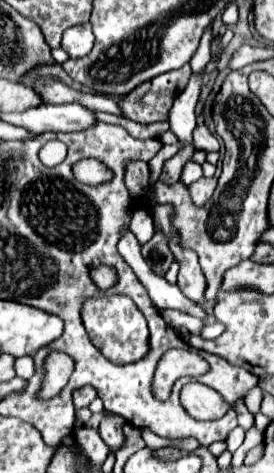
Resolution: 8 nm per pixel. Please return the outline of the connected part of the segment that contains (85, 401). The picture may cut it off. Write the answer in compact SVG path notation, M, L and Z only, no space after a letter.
M82 386L76 392L72 392L72 398L74 398L76 408L86 408L94 398L98 398L98 392L92 386Z

